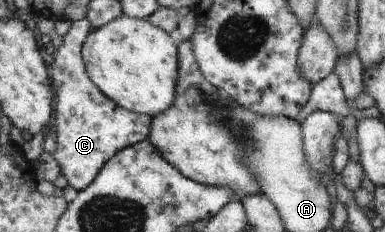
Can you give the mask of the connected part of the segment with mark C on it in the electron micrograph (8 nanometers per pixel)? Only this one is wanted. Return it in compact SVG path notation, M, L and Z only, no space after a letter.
M88 18L73 22L69 33L63 38L63 45L55 51L52 63L53 89L57 92L54 117L57 145L54 155L62 175L78 192L93 185L101 169L117 153L151 138L152 133L152 117L133 113L124 106L117 105L89 77L82 51L93 29Z

